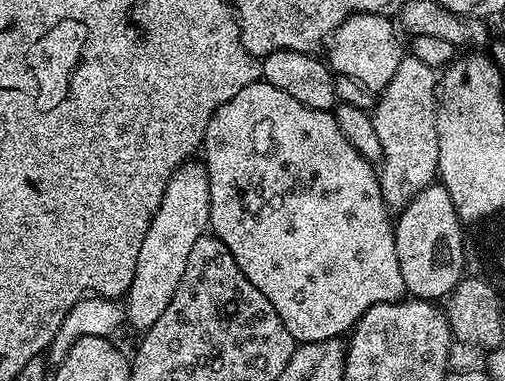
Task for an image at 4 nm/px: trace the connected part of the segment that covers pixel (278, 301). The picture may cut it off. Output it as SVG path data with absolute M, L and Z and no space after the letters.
M258 81L247 85L247 89L239 89L227 105L219 105L207 125L207 133L203 144L203 162L209 178L211 205L209 206L209 231L216 235L227 249L231 249L231 257L235 257L235 265L271 301L275 313L279 313L279 321L287 325L287 333L298 344L327 341L352 332L357 326L359 316L367 313L380 303L396 303L406 294L403 273L399 273L399 257L395 253L395 237L393 236L394 220L390 208L386 207L381 192L379 171L359 153L355 153L355 145L343 137L343 129L339 129L339 121L335 121L332 111L320 111L303 105L303 101L295 101L283 89L275 89L275 85Z

